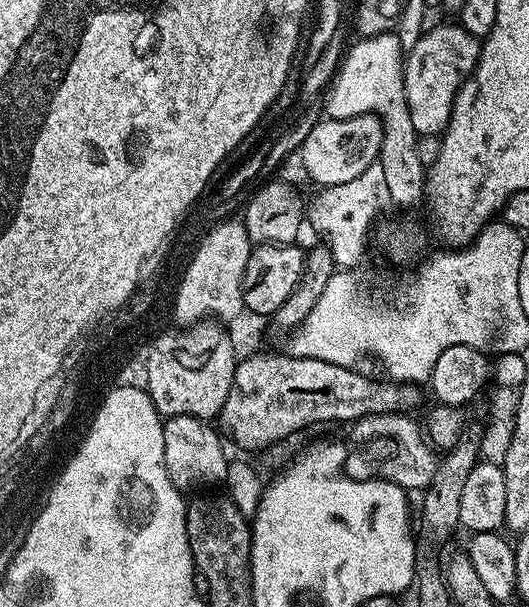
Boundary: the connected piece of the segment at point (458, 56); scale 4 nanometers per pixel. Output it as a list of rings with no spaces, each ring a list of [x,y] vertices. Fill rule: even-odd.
[[[458,23],[435,25],[420,35],[416,46],[406,54],[403,86],[409,119],[420,137],[434,137],[446,130],[455,96],[479,62],[480,38],[469,35]]]

